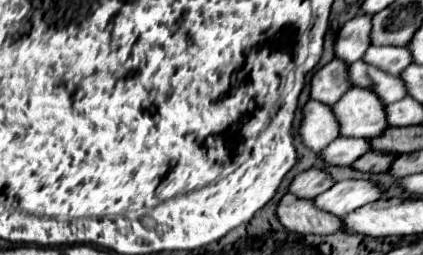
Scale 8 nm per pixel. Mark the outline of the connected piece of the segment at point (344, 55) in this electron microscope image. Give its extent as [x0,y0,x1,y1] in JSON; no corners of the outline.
[334,16,372,64]

